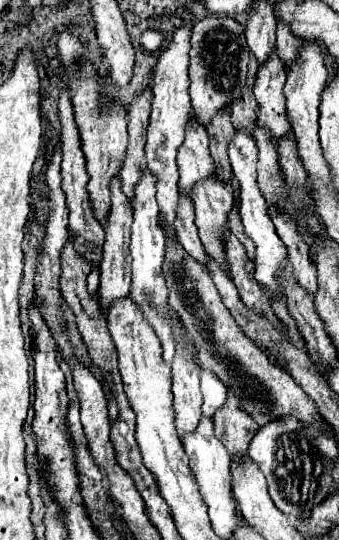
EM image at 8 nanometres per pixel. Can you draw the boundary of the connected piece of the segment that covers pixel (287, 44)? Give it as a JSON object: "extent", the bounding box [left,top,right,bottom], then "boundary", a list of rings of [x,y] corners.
{"extent":[276,21,302,67],"boundary":[[[278,21],[278,31],[276,31],[276,55],[284,61],[286,67],[292,67],[292,63],[300,57],[302,43],[290,29],[288,25],[282,25]]]}

